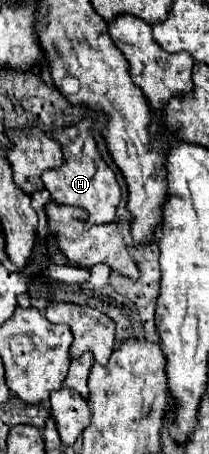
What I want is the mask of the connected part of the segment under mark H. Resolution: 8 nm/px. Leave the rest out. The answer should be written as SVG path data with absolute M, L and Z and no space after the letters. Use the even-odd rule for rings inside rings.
M83 119L71 129L59 129L51 133L51 137L63 149L63 165L59 169L49 169L41 177L51 199L59 205L73 205L85 209L89 223L113 223L117 205L121 201L121 187L115 179L115 173L107 167L107 163L97 151L95 139L91 135L91 121Z

